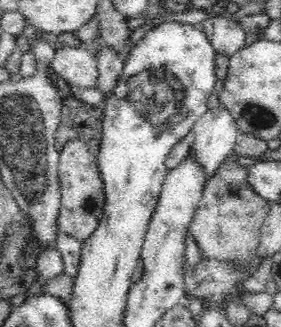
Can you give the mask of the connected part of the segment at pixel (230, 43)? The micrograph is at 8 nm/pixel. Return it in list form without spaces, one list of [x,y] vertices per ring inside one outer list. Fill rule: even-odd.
[[[210,16],[198,25],[210,39],[216,53],[232,57],[245,47],[244,28],[236,18]]]

